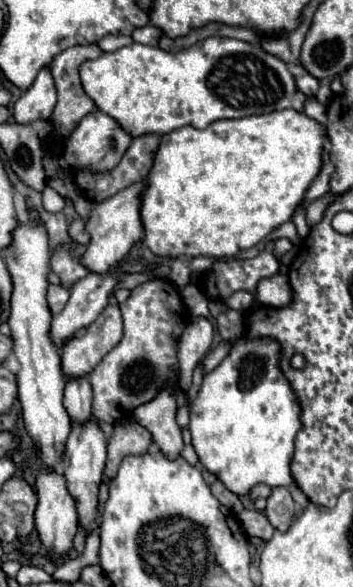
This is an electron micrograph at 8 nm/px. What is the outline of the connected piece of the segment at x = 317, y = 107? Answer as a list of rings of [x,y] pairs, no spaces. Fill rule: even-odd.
[[[310,98],[306,102],[306,108],[304,108],[304,114],[316,122],[320,122],[322,126],[326,124],[326,108],[322,104],[318,104],[314,98]]]

